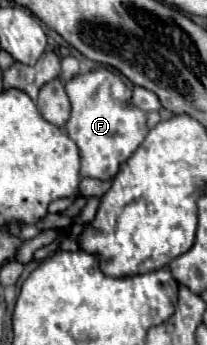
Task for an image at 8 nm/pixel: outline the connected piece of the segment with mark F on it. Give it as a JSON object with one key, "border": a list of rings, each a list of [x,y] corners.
{"border":[[[108,69],[76,75],[66,83],[66,93],[72,105],[66,131],[80,149],[80,177],[92,177],[100,181],[114,179],[120,165],[138,149],[138,145],[148,135],[146,113],[136,109],[132,103],[132,89],[122,81],[122,77],[114,75]]]}

